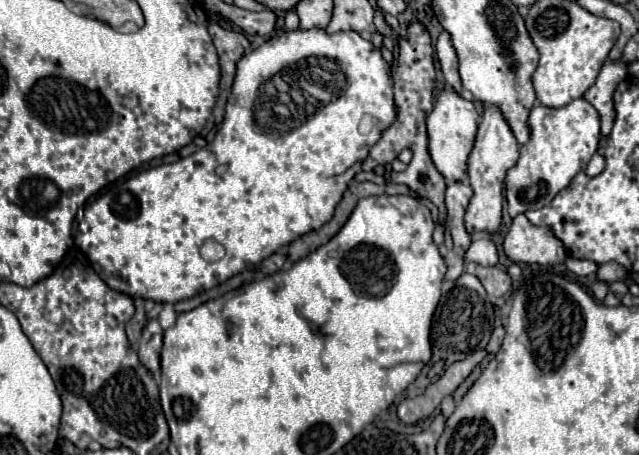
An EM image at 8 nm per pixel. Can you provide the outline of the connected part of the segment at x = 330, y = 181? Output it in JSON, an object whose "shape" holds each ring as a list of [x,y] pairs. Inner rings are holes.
{"shape":[[[313,26],[309,30],[285,30],[281,36],[269,38],[265,44],[261,44],[257,50],[245,54],[237,64],[237,76],[231,89],[231,96],[227,102],[225,120],[211,144],[198,149],[195,154],[181,158],[173,164],[161,164],[151,167],[135,176],[129,176],[127,180],[119,180],[111,186],[107,186],[103,194],[99,194],[93,202],[85,206],[83,220],[79,222],[78,233],[75,236],[75,245],[91,260],[91,266],[97,270],[99,278],[113,290],[129,294],[129,296],[141,296],[151,298],[155,302],[179,302],[185,298],[191,298],[203,290],[209,290],[231,276],[243,272],[249,264],[259,264],[267,256],[275,254],[279,248],[291,244],[299,236],[319,230],[325,222],[331,220],[335,206],[339,204],[343,192],[347,190],[353,176],[361,170],[361,162],[367,158],[371,146],[377,142],[381,130],[389,126],[395,118],[395,106],[393,106],[393,78],[391,78],[391,66],[383,60],[381,52],[365,38],[361,38],[357,32],[335,32],[329,34],[325,28]],[[219,164],[229,164],[229,170],[223,176],[215,174],[215,168]],[[205,238],[215,238],[219,244],[225,246],[227,256],[219,260],[219,264],[209,264],[201,258],[199,248],[205,242]]]}

